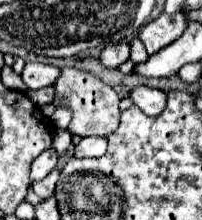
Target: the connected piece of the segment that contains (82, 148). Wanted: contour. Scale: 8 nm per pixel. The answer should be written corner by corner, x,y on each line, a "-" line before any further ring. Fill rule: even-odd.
82,137
74,147
74,157
100,157
106,151
106,139
100,137

